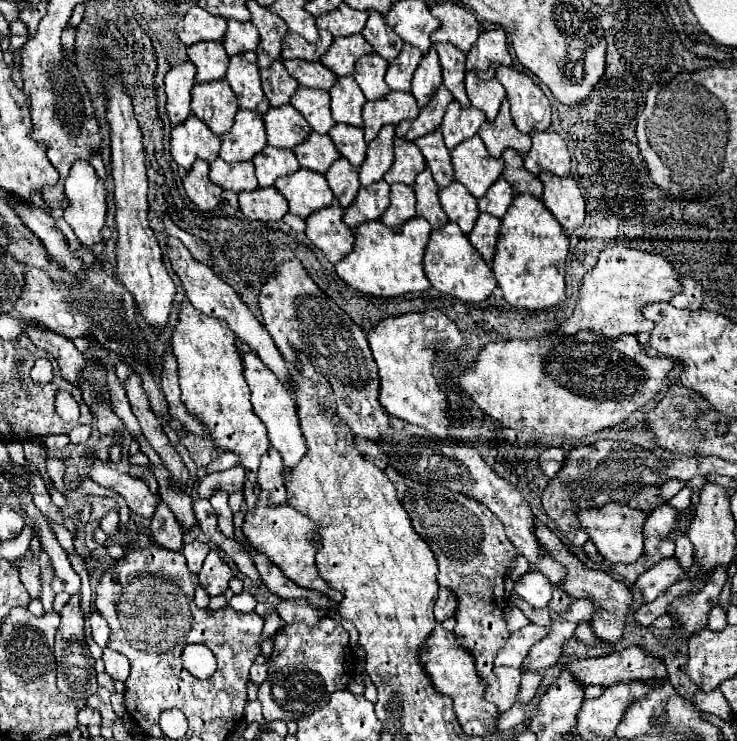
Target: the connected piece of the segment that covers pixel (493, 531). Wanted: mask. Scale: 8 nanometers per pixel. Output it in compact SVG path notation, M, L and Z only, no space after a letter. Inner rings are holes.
M423 484L423 488L411 488L403 498L403 506L409 512L415 532L431 546L437 558L439 586L457 594L457 626L453 632L461 638L461 646L467 648L475 660L477 674L485 682L485 700L493 702L503 714L515 702L521 670L495 668L493 660L495 652L499 652L509 636L507 622L503 618L503 610L507 608L505 570L507 564L519 554L507 540L503 524L499 524L495 514L485 504L479 504L469 496L455 494L445 486Z

